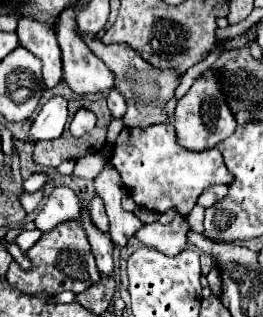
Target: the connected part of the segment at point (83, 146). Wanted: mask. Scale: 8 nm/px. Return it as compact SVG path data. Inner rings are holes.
M98 99L98 101L94 101L94 105L96 105L96 115L98 115L94 133L88 133L88 135L76 139L66 129L62 133L62 137L58 137L58 139L36 141L34 143L34 161L54 169L62 161L68 161L68 159L76 161L80 157L88 155L90 151L98 153L106 143L106 133L108 133L108 123L112 121L112 113L108 113L106 99Z

